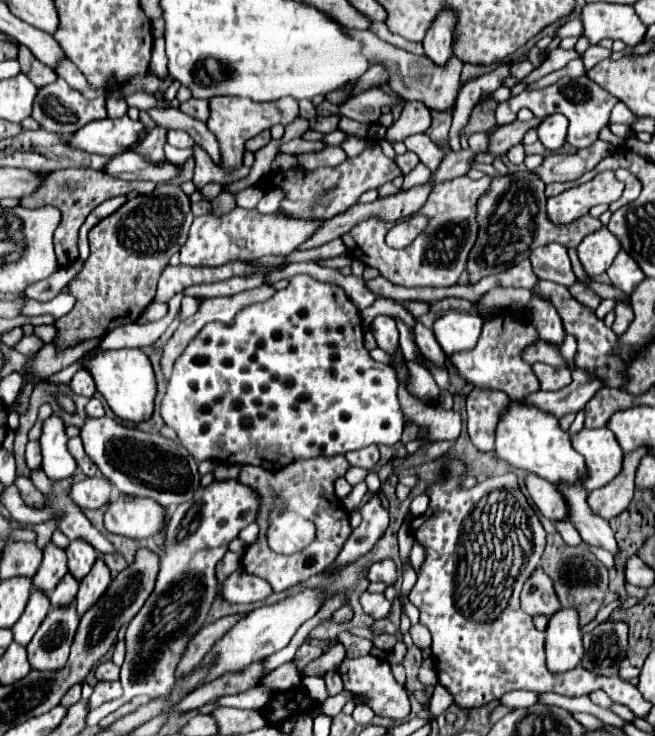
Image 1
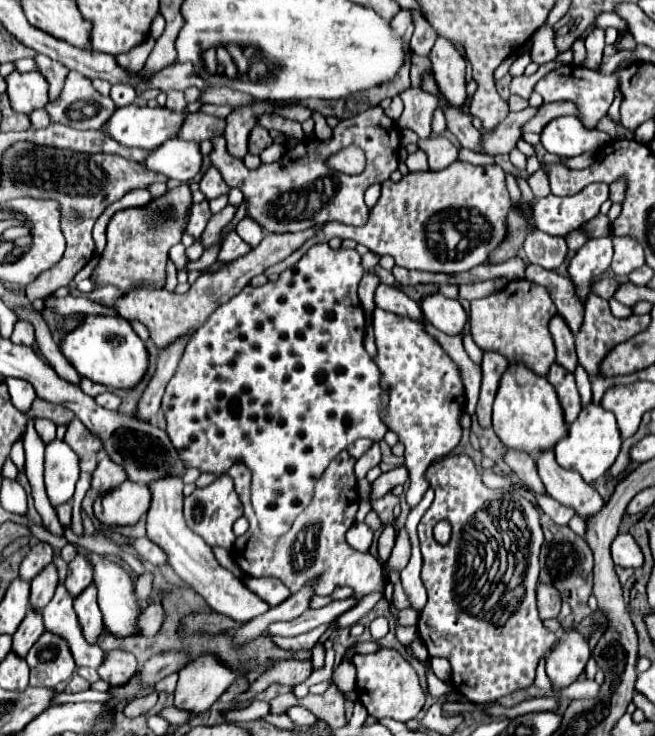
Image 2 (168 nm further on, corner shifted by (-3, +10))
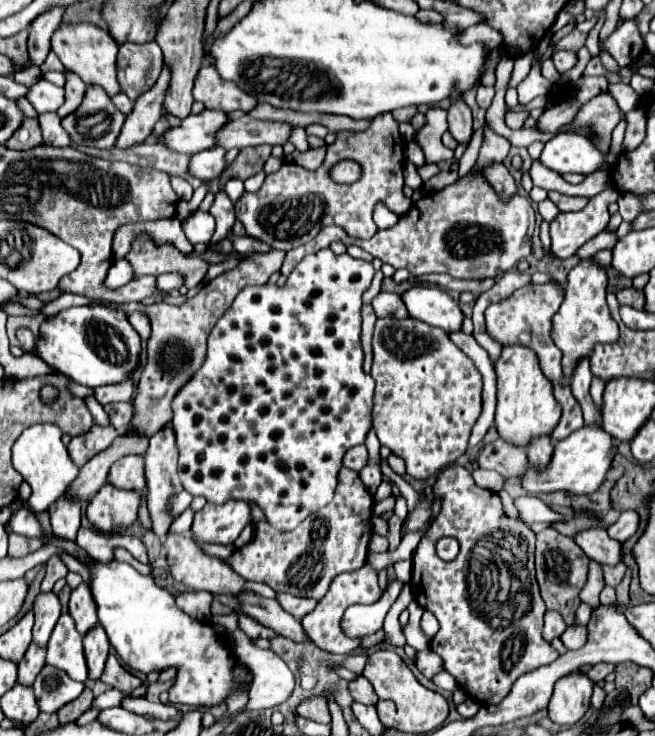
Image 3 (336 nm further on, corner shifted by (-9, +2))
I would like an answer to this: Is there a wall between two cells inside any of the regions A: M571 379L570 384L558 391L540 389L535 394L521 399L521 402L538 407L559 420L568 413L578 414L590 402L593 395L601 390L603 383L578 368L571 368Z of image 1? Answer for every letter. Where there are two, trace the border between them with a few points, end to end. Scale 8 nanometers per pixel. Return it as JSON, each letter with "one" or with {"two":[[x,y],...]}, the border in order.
{"A":"one"}

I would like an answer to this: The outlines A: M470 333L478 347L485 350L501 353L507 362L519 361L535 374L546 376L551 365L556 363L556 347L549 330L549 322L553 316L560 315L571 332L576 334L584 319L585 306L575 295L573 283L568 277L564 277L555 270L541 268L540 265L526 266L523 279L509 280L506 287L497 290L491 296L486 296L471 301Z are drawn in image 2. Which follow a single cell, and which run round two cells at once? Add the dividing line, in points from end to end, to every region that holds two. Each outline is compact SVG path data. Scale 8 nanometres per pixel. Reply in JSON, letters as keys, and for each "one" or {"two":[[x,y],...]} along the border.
{"A":{"two":[[524,278],[537,282],[549,293],[558,313]]}}

